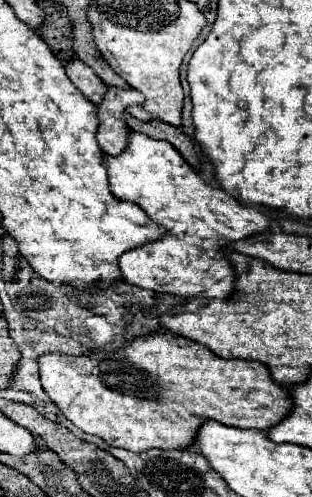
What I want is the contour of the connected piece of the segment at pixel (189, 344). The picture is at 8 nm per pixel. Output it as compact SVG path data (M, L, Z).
M168 331L136 337L112 353L104 349L78 357L66 353L44 353L38 359L38 365L44 391L68 421L86 433L98 435L112 447L122 447L134 453L152 447L188 447L204 419L214 419L222 425L240 429L266 431L290 411L288 391L274 383L266 365L258 361L230 361L216 357L208 347Z

